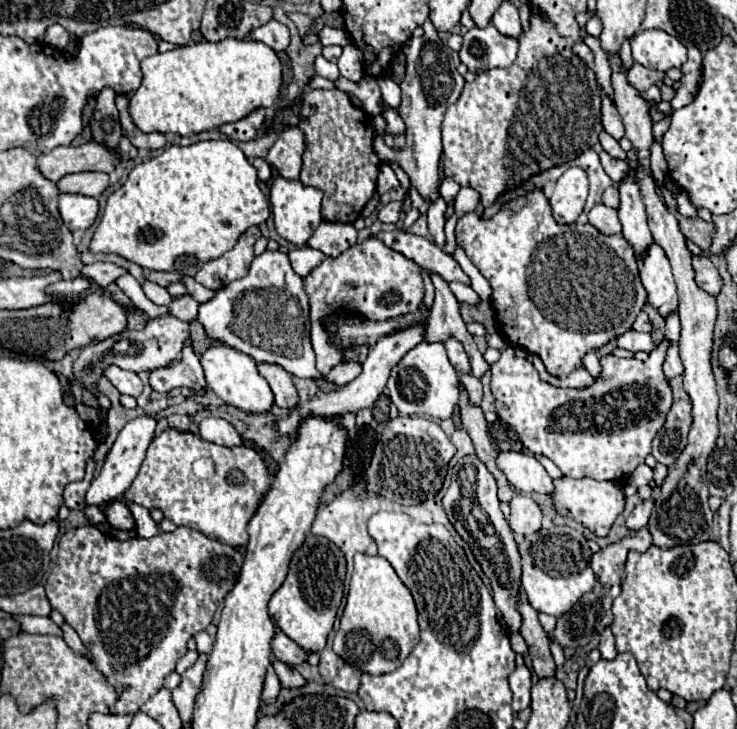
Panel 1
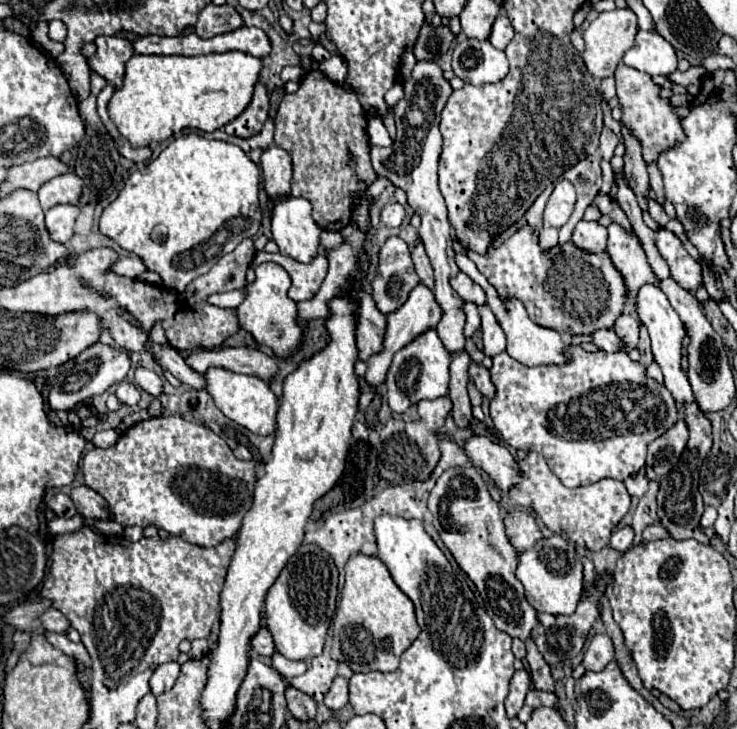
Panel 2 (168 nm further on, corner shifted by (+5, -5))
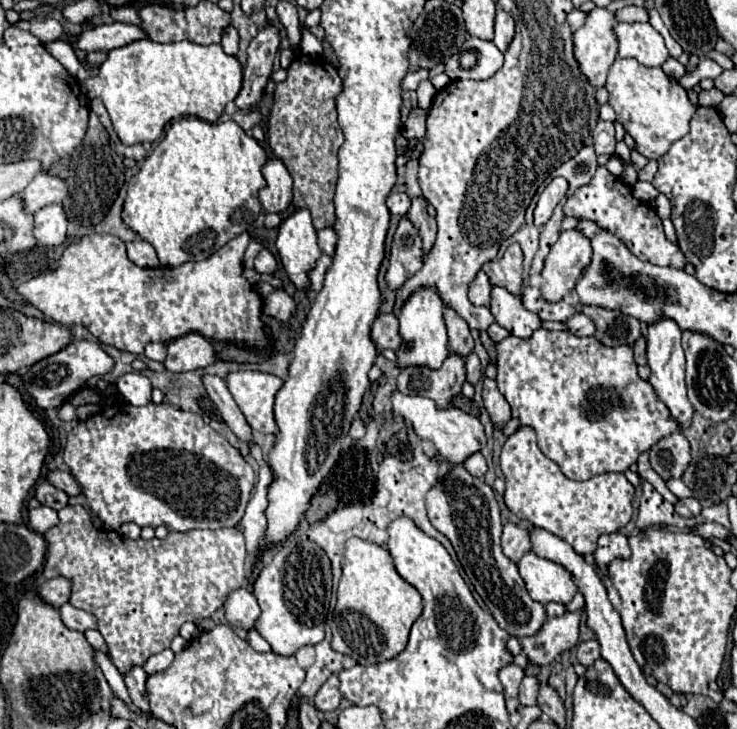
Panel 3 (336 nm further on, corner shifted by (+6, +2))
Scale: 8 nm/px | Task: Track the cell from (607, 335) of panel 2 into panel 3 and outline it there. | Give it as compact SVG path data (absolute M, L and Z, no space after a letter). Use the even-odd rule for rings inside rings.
M577 313L575 317L571 317L567 321L567 325L569 325L569 331L573 335L579 335L579 337L591 337L591 335L595 335L595 321L589 319L583 313Z

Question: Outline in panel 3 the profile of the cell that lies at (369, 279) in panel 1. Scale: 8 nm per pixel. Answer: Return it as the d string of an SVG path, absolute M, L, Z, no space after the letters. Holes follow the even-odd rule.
M401 217L397 231L393 235L393 247L389 255L389 269L385 273L385 281L391 291L397 291L409 277L413 277L423 265L421 239L413 229L407 217Z

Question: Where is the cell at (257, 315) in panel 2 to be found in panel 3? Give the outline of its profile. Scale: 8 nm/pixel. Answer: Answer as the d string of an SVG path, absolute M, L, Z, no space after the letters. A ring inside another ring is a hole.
M269 249L259 251L259 255L255 257L255 271L257 273L275 275L275 271L277 271L277 259L275 259L275 255Z

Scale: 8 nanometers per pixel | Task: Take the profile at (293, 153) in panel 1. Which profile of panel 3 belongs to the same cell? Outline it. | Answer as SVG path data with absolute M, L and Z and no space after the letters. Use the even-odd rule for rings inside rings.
M267 159L263 165L263 177L267 185L259 191L259 201L265 213L283 213L293 197L293 179L281 159Z

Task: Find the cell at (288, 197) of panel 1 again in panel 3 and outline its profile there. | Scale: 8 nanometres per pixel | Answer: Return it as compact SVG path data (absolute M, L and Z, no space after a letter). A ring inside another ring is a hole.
M295 209L289 217L283 219L275 247L289 281L293 281L299 291L305 291L309 283L307 271L313 269L315 261L321 257L317 231L311 223L309 209Z

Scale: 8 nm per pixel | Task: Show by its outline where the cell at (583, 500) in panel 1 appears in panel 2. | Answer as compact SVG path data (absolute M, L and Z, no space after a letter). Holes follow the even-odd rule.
M528 452L526 458L518 460L518 470L522 480L508 490L508 502L534 512L548 530L552 530L554 534L564 534L570 542L586 550L602 550L608 544L618 522L630 510L632 500L620 480L606 478L598 480L596 484L578 486L570 490L554 476L546 460L536 452Z

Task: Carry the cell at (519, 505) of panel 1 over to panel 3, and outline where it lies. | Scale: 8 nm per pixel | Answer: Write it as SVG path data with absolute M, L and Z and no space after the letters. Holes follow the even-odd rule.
M507 523L503 527L503 535L501 535L501 545L503 545L503 553L511 559L511 561L519 561L523 557L523 553L527 553L531 549L531 537L529 537L529 529L517 525L517 523Z

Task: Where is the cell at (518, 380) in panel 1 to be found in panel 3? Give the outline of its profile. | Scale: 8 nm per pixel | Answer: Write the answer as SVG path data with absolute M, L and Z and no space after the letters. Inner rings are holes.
M537 329L529 341L509 335L499 341L495 349L497 385L511 405L513 417L519 419L521 427L535 429L539 449L559 465L567 479L583 481L599 473L625 473L633 463L637 463L641 453L649 451L659 439L679 429L665 403L657 397L653 385L639 377L633 349L629 345L607 347L595 337Z

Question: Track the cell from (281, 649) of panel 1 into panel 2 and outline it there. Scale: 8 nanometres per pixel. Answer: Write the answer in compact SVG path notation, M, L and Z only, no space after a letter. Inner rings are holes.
M262 626L254 636L252 636L252 640L250 640L250 648L256 652L256 654L260 654L260 656L272 656L274 652L276 652L276 648L274 648L274 642L272 642L272 636L270 636L270 632L266 630L266 626Z

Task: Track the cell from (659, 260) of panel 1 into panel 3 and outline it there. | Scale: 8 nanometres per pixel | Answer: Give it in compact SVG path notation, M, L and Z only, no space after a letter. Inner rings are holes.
M661 317L649 325L647 359L649 359L649 367L651 367L649 383L655 387L657 397L669 407L669 411L677 419L677 423L687 427L693 417L693 405L689 403L687 389L685 389L685 357L683 357L683 349L681 349L681 329L673 319Z

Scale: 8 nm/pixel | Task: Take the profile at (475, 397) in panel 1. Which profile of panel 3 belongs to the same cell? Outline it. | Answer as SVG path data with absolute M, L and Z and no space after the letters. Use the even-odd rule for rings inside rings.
M471 353L467 359L465 359L465 369L467 369L467 381L471 385L477 385L477 381L481 379L483 375L483 369L481 369L481 363L479 363L479 357L475 353Z

